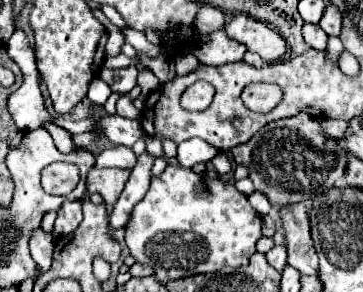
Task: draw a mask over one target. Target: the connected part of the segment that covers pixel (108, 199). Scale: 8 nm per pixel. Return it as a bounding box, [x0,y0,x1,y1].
[86,168,130,216]

